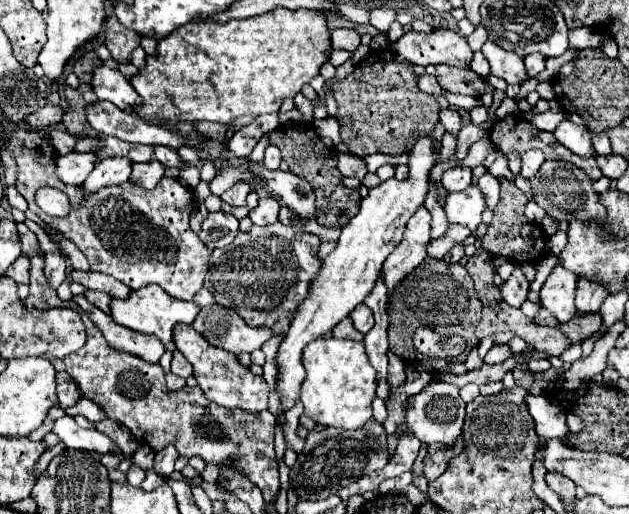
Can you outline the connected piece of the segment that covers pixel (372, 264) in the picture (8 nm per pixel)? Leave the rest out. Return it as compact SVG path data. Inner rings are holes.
M430 136L418 138L410 152L410 178L408 180L396 180L390 178L382 182L380 186L372 188L370 194L362 200L360 212L342 228L342 234L338 238L336 248L324 258L320 272L310 282L308 296L300 302L300 306L294 312L294 318L290 322L290 330L286 338L282 340L278 354L276 354L276 392L280 396L280 412L278 422L284 424L284 412L290 410L300 396L300 386L306 378L306 370L302 366L302 350L314 342L316 338L328 334L342 318L346 318L358 304L364 302L364 298L372 292L372 286L376 284L376 278L382 272L382 264L386 256L398 246L402 232L410 220L410 216L422 206L426 192L428 192L428 172L434 166L438 154L432 150Z

